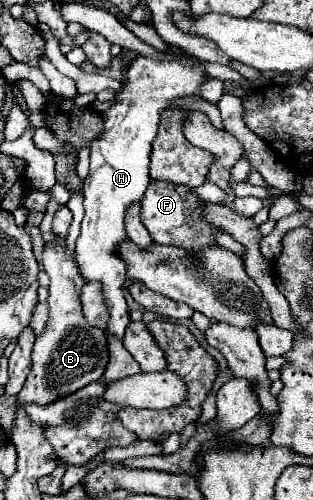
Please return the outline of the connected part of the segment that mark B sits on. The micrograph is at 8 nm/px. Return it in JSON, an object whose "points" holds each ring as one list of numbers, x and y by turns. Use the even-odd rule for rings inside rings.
{"points":[[66,205,60,206,52,223,52,233,56,235,56,243,44,245,44,271,50,275,50,313,44,333,36,339,32,351,32,371,26,377,22,391,16,395,20,405,36,403,36,405,50,405,58,399,64,399,78,389,100,381,108,363,108,343,102,329,88,327,88,321,82,315,80,293,86,283,82,277,74,255,66,253,66,235,72,223,72,213]]}

